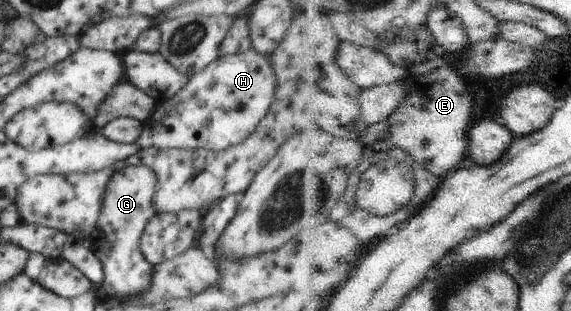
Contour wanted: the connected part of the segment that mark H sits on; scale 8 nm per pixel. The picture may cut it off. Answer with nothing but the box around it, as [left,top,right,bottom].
[136,47,276,153]

